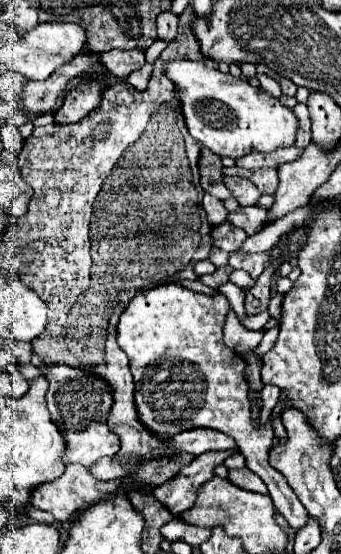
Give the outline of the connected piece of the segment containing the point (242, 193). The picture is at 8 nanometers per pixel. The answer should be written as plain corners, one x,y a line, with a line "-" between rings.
225,178
225,186
231,190
239,206
253,206
259,200
259,190
247,178

